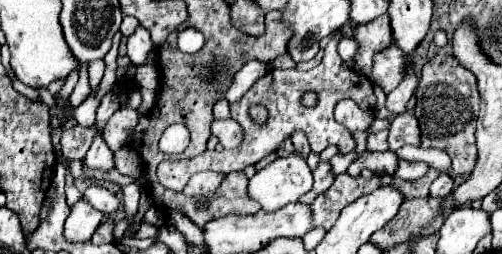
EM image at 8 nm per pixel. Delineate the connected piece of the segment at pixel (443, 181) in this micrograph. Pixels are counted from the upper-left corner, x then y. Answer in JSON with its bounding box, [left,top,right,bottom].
[430,174,454,196]

